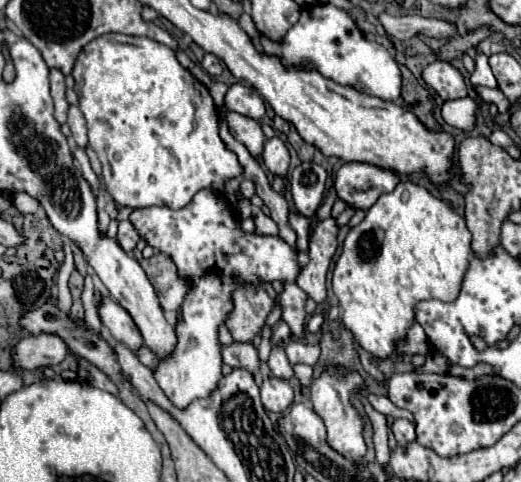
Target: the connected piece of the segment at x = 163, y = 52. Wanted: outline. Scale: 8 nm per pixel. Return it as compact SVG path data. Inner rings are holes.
M105 34L91 40L77 56L73 66L79 108L87 120L89 146L103 164L103 182L119 206L183 208L195 192L213 188L225 192L225 180L241 176L237 156L219 138L219 120L209 90L185 70L175 52L151 38L125 34Z

